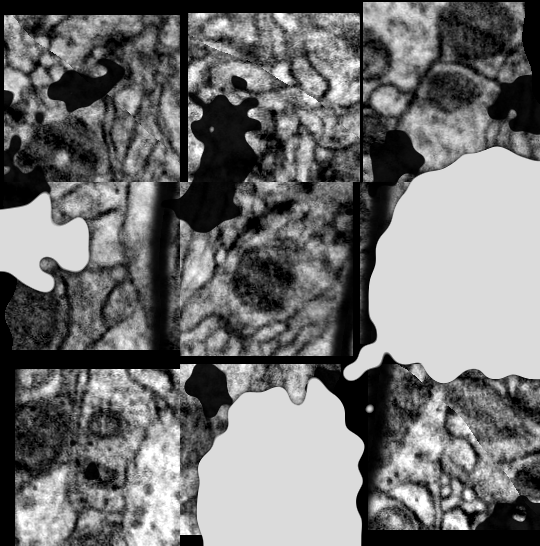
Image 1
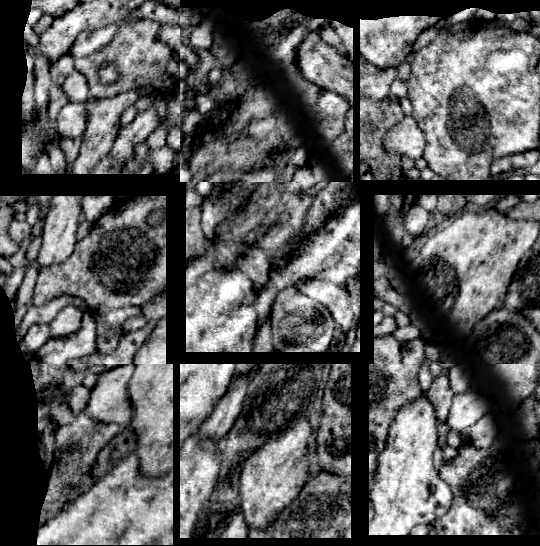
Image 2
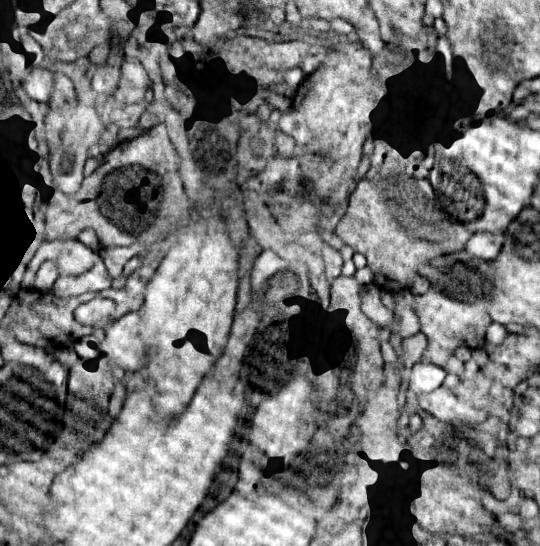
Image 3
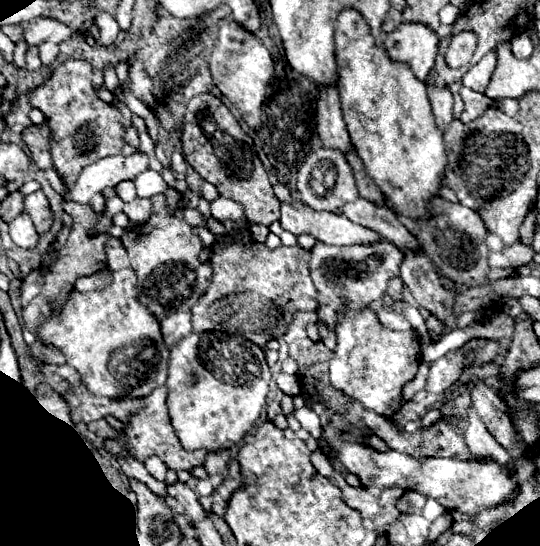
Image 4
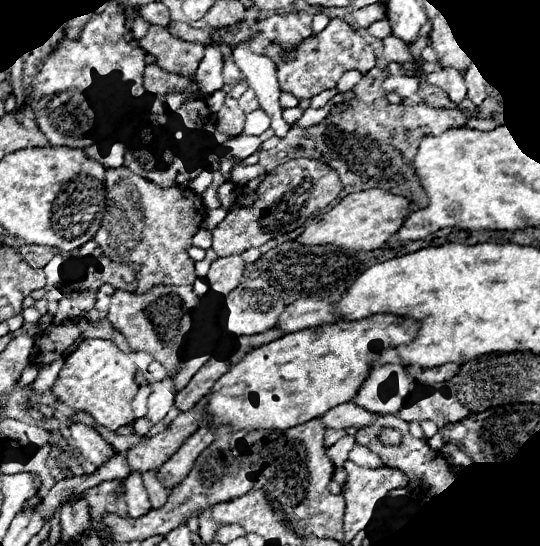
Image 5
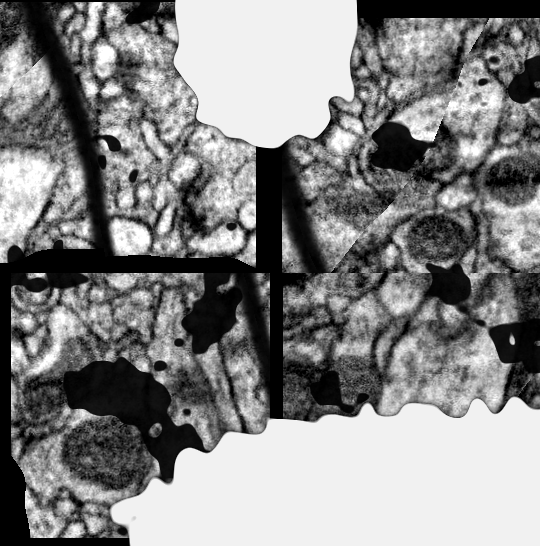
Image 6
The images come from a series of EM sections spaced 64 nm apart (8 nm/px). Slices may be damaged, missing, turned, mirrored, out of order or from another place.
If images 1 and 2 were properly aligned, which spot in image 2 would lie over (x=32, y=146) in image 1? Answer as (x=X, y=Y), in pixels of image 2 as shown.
(x=475, y=471)

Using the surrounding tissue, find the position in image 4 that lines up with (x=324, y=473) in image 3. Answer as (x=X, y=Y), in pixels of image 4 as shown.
(x=180, y=45)

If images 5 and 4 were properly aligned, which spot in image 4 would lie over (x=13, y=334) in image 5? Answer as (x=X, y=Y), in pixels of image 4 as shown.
(x=325, y=452)

